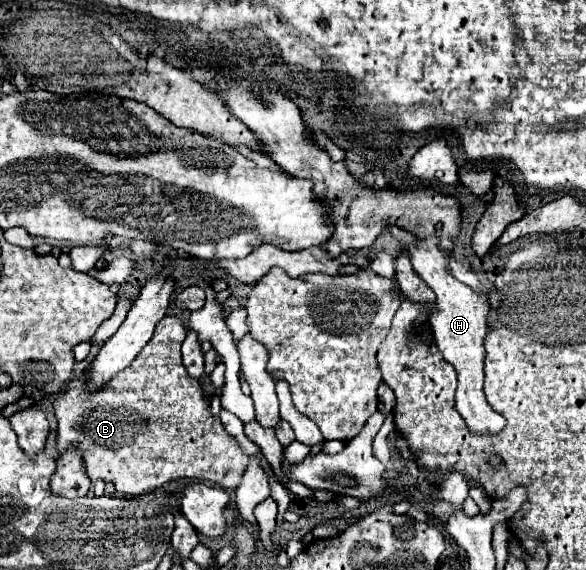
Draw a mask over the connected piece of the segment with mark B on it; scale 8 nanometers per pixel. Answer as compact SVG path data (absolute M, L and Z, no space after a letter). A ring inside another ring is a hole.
M165 316L157 322L153 338L141 354L121 370L101 392L85 392L85 372L75 376L63 390L61 398L53 402L57 418L57 456L63 456L71 446L79 448L85 460L85 474L91 482L103 480L115 484L123 496L139 496L177 480L207 480L215 486L235 490L247 470L249 456L241 450L237 440L227 434L221 420L211 414L209 398L201 380L191 378L181 362L181 344L187 336L183 322L175 316Z

